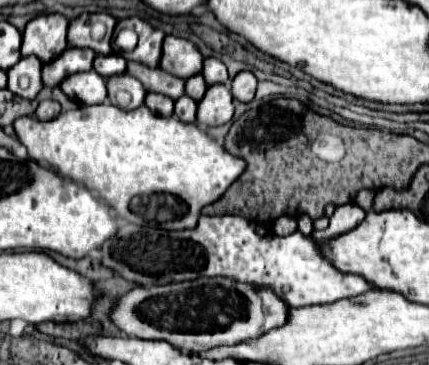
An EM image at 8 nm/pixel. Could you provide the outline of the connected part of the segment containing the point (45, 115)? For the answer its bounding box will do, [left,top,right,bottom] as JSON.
[37,100,61,122]

